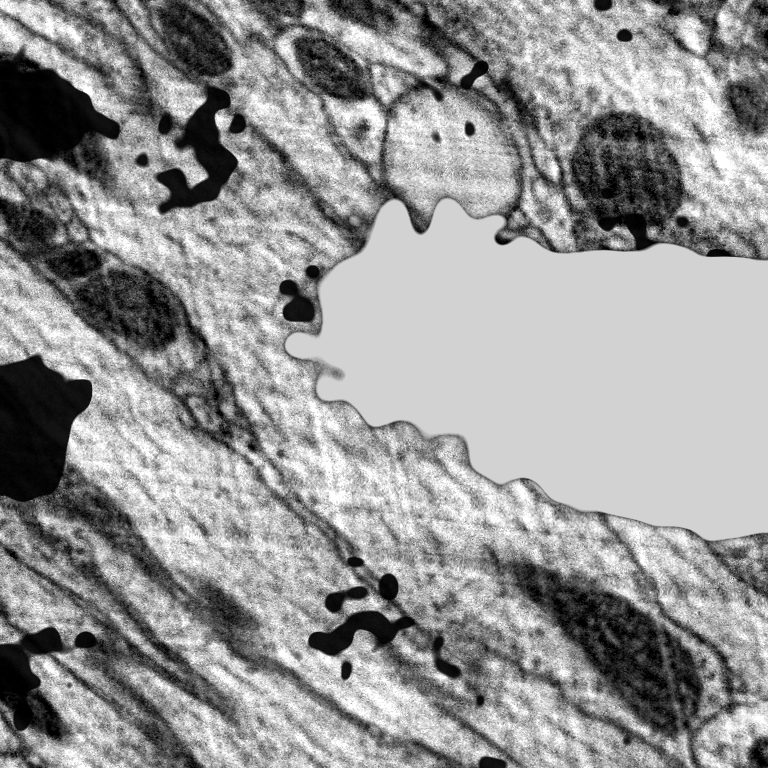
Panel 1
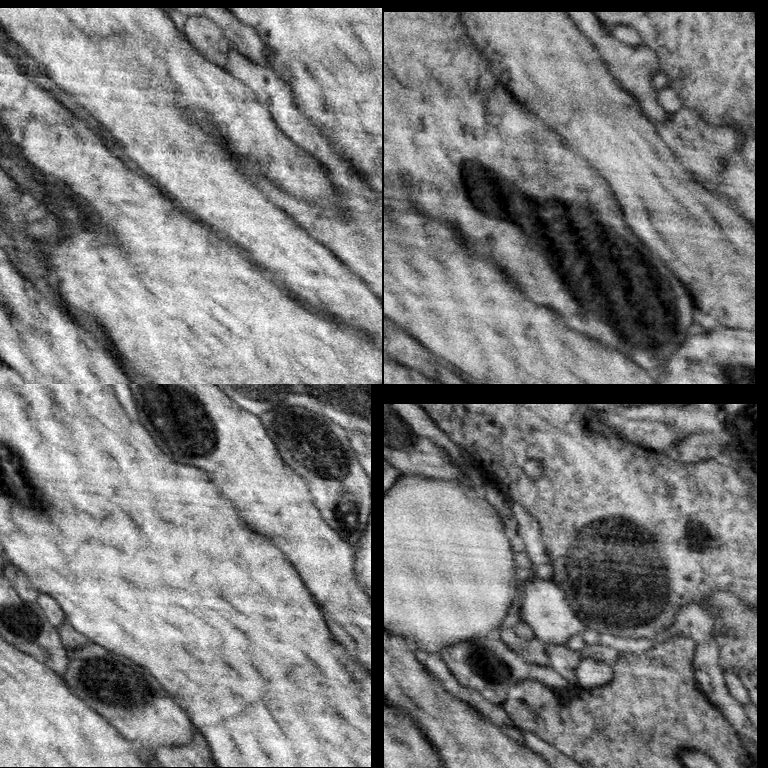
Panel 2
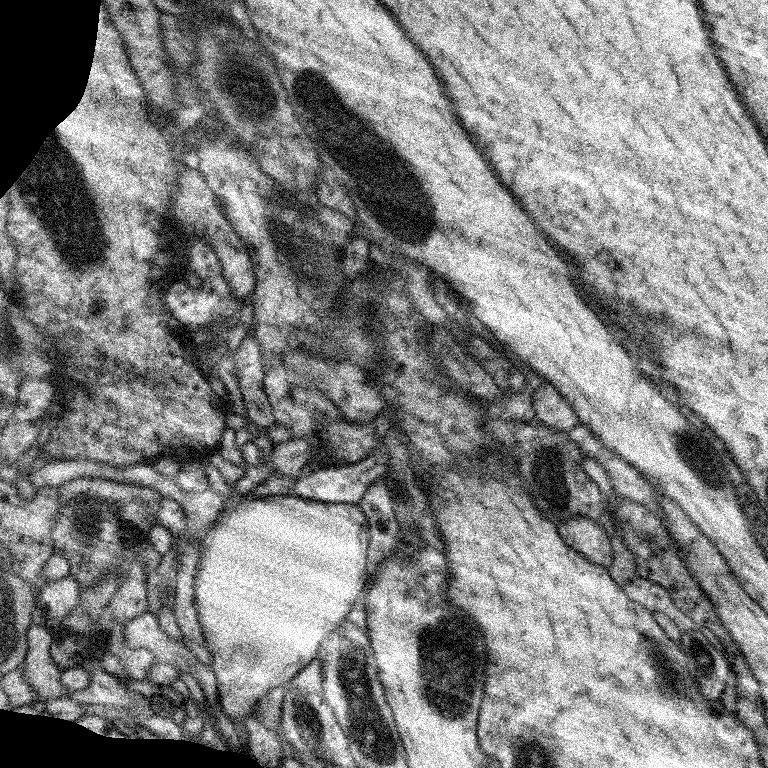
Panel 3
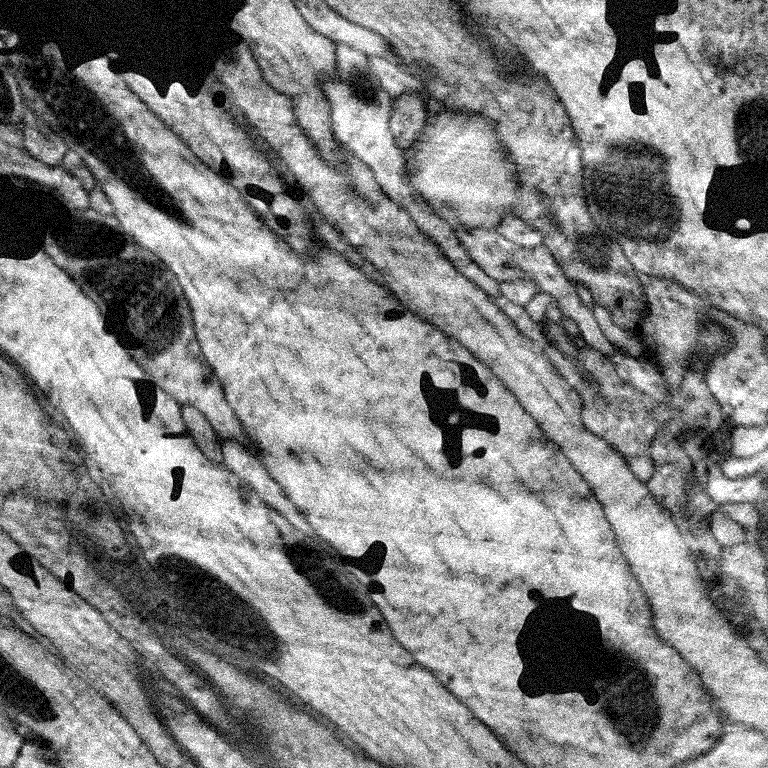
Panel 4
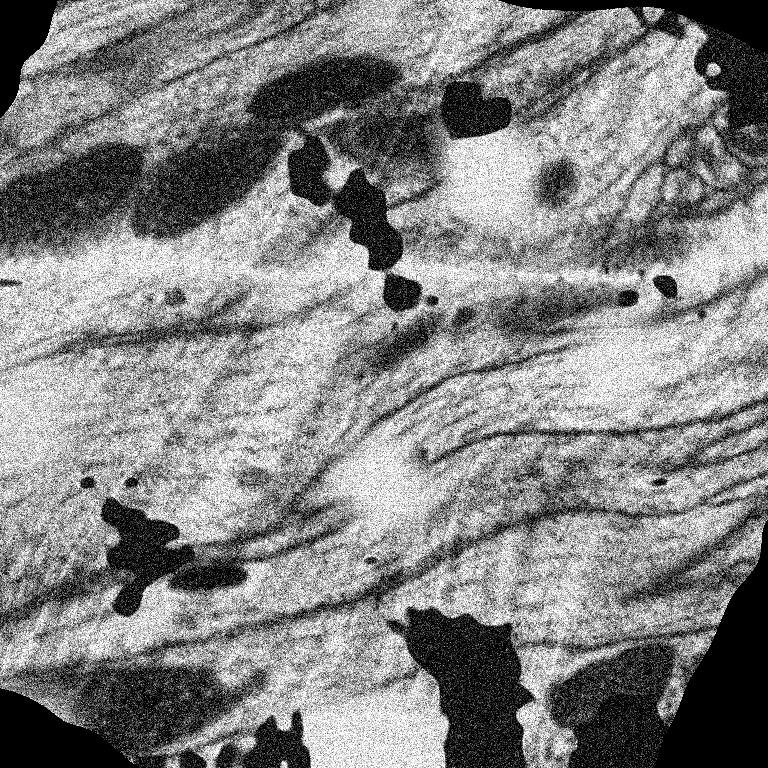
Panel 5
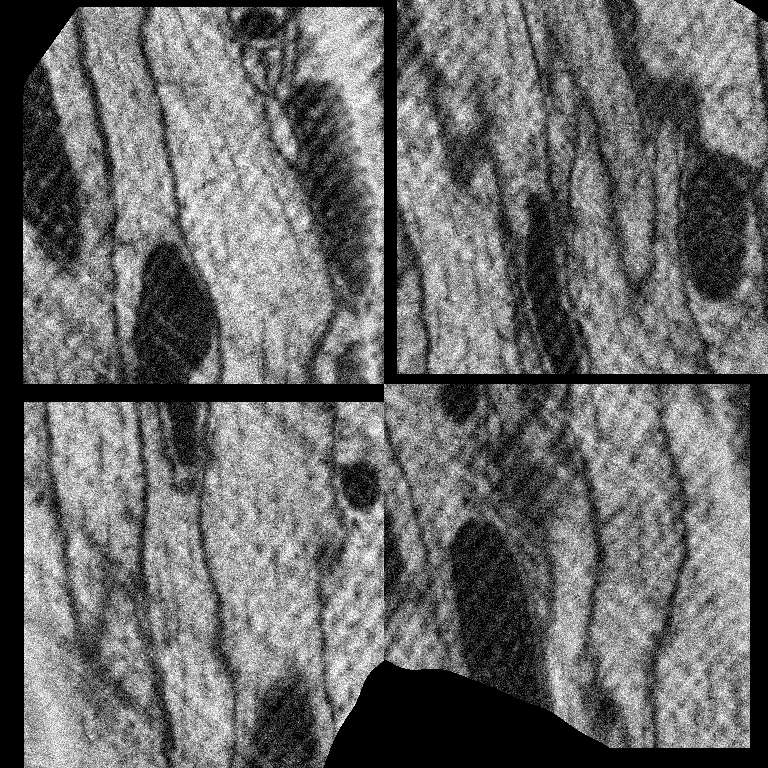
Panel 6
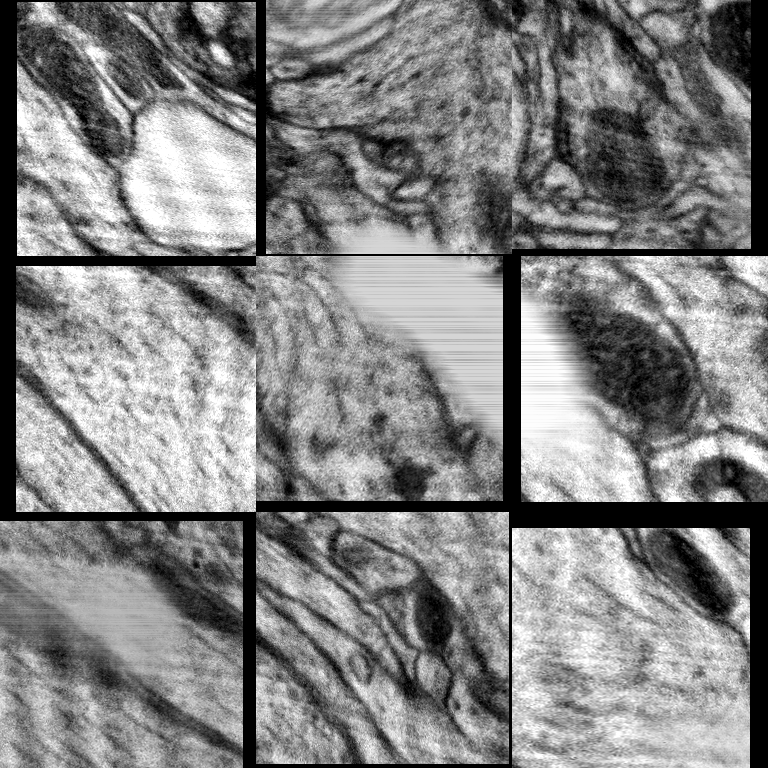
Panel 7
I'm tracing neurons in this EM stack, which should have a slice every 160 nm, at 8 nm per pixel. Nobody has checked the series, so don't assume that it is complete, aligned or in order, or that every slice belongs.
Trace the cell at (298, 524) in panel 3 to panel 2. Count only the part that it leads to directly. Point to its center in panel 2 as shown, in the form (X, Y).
(439, 570)

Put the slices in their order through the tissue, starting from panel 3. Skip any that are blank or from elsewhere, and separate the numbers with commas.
3, 7, 2, 1, 4, 5, 6

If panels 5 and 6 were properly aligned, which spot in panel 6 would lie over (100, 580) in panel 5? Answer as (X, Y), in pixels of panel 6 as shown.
(165, 706)

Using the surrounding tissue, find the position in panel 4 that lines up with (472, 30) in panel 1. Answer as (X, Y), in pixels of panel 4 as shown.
(495, 39)

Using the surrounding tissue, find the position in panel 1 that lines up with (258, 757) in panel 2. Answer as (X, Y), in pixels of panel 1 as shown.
(271, 374)

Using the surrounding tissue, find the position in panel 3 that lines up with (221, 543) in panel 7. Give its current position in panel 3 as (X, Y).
(308, 218)

